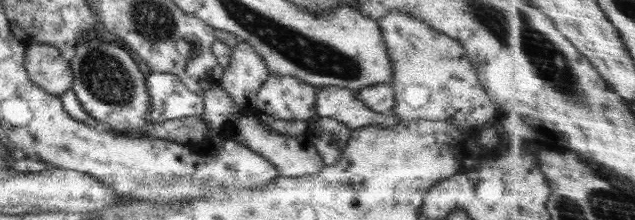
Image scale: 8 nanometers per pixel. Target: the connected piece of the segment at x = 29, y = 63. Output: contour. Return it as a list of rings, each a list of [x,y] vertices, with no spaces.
[[[27,45],[24,66],[32,82],[48,94],[59,97],[72,88],[74,75],[71,66],[55,46]]]

